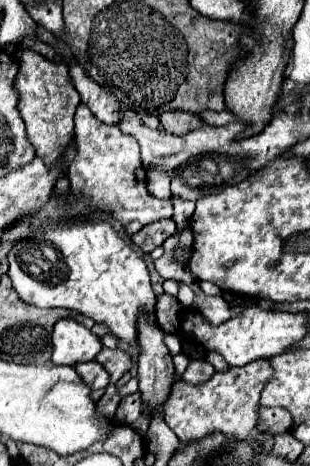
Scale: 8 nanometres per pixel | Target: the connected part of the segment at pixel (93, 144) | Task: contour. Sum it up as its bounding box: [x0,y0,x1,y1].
[71,104,173,224]

